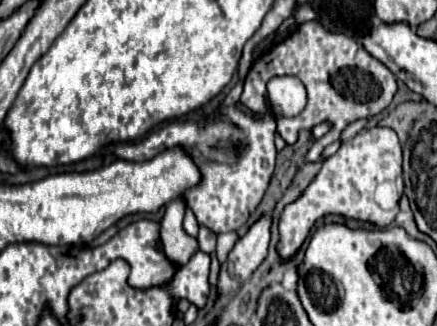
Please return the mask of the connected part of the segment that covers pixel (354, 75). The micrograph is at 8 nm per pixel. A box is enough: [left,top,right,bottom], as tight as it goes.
[241,21,397,143]

